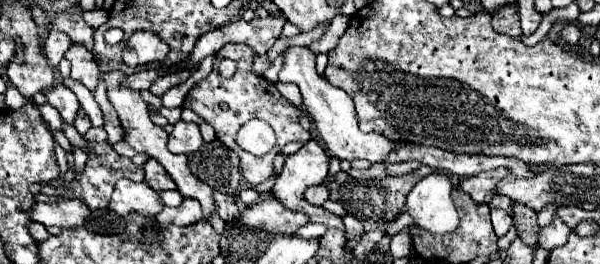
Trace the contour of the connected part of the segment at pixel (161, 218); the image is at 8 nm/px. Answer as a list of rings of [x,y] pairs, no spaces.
[[[184,199],[184,203],[180,207],[164,207],[158,215],[156,221],[160,227],[170,227],[170,225],[178,225],[178,227],[188,227],[194,225],[198,221],[202,221],[202,209],[198,205],[196,199]]]

